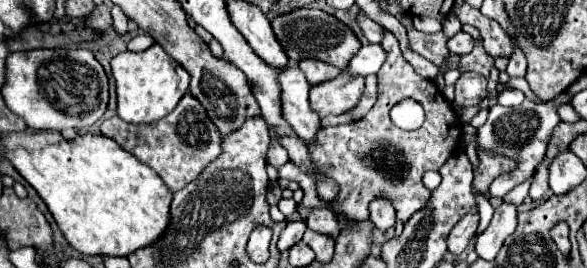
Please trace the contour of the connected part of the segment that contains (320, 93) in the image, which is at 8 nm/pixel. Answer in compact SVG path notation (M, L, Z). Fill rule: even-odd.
M341 71L333 81L325 81L311 87L311 107L319 117L341 115L353 109L365 89L365 77Z

